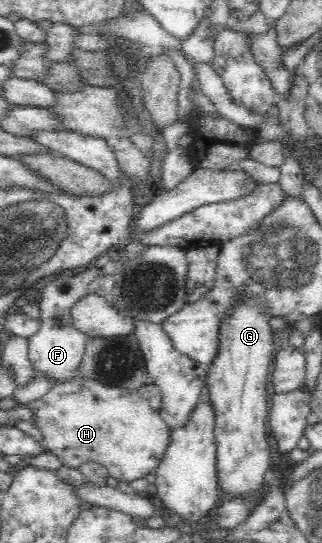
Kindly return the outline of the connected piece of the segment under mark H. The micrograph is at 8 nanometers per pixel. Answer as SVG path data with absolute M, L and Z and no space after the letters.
M75 376L53 386L43 398L26 405L32 410L33 424L41 431L45 451L59 457L65 467L81 467L85 461L96 461L105 466L110 477L119 482L131 482L145 478L147 473L156 471L170 441L170 427L141 396L140 391L129 388L109 387L99 381Z

